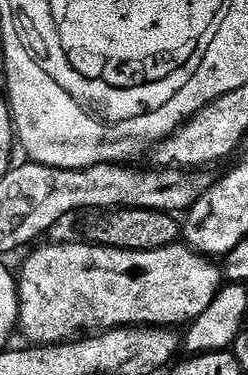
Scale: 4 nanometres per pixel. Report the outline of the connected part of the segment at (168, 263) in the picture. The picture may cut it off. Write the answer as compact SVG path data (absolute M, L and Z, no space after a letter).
M82 243L47 244L37 249L24 262L23 273L18 273L18 327L32 345L54 346L88 330L190 325L209 310L209 302L213 302L225 280L214 259L182 243L152 252Z

